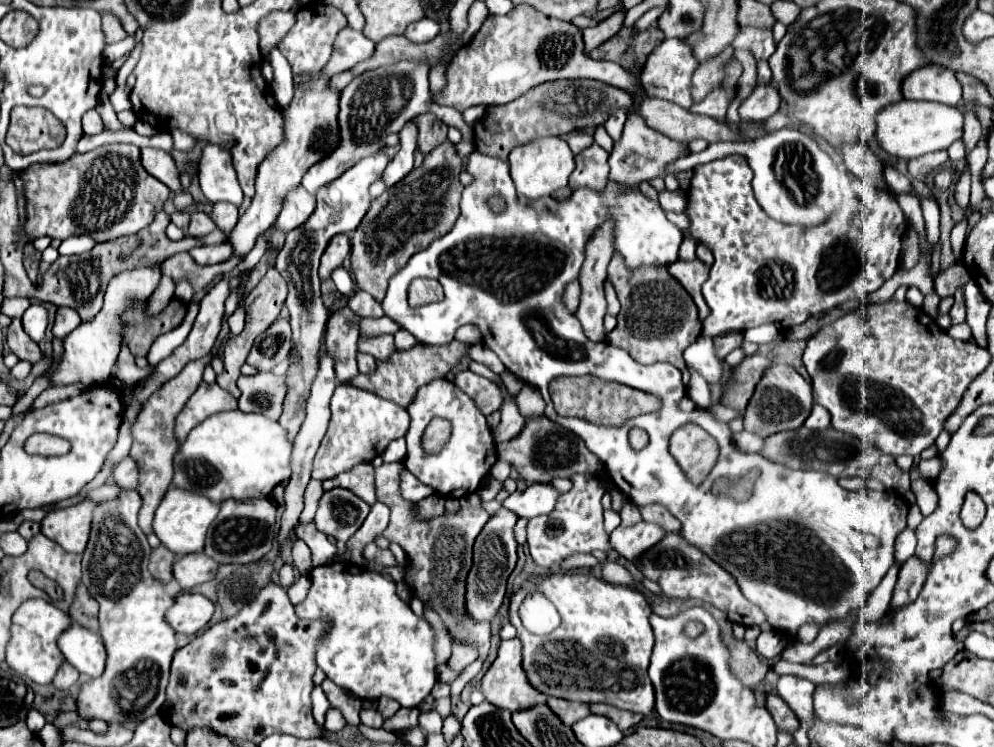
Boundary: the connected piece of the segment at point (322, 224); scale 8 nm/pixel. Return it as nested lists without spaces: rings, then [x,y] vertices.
[[[377,151],[369,157],[363,157],[357,161],[349,171],[345,171],[337,181],[325,185],[321,193],[317,193],[317,209],[313,217],[301,229],[293,229],[293,233],[287,235],[283,249],[277,255],[275,269],[287,279],[289,283],[289,297],[285,301],[289,315],[291,315],[291,329],[293,329],[293,345],[297,347],[297,359],[289,369],[289,393],[285,397],[285,409],[279,417],[279,423],[289,431],[289,437],[295,437],[301,421],[305,419],[305,403],[309,397],[309,385],[317,373],[317,361],[319,361],[319,347],[323,341],[323,331],[327,323],[327,309],[323,307],[321,293],[319,293],[319,259],[327,247],[327,243],[339,235],[355,231],[361,219],[370,208],[371,197],[369,185],[375,183],[385,167],[389,165],[391,157],[387,157],[383,151]]]

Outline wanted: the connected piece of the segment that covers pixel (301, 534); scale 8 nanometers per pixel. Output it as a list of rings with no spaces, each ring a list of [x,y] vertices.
[[[313,523],[309,525],[299,525],[297,527],[297,537],[303,539],[307,543],[307,547],[311,549],[311,561],[313,567],[321,567],[321,565],[329,565],[333,555],[337,553],[337,547],[329,541],[329,537],[325,533],[319,533],[315,529]]]

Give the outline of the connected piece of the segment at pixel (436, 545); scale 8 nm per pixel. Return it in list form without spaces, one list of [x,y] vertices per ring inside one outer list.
[[[383,463],[375,469],[375,487],[377,499],[383,501],[391,509],[391,521],[385,529],[385,537],[393,543],[399,543],[407,557],[409,567],[405,569],[405,583],[415,597],[431,603],[431,607],[439,613],[443,623],[451,629],[453,639],[457,641],[473,641],[479,649],[479,657],[487,657],[491,627],[489,623],[473,623],[465,621],[463,615],[463,595],[465,595],[465,577],[471,569],[471,553],[473,541],[489,521],[489,513],[483,509],[483,501],[477,493],[469,497],[461,497],[461,511],[449,517],[435,517],[431,521],[415,521],[413,519],[413,503],[403,501],[399,495],[399,471],[403,463]]]

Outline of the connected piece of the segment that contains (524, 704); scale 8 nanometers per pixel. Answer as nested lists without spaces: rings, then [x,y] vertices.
[[[509,639],[509,641],[501,641],[499,645],[499,655],[493,661],[493,665],[489,667],[489,671],[485,673],[483,681],[481,681],[481,689],[485,693],[485,699],[497,707],[505,707],[511,713],[517,709],[527,709],[529,705],[537,705],[541,701],[547,701],[547,695],[539,693],[537,689],[533,689],[533,685],[529,683],[523,665],[521,665],[521,641]]]

